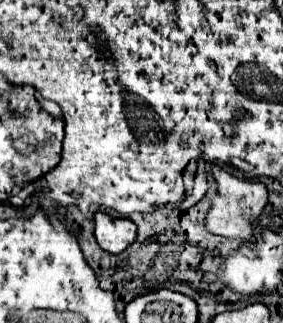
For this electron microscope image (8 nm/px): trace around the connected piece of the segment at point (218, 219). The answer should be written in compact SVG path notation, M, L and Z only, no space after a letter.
M219 166L211 168L213 178L217 182L217 194L215 194L215 202L209 208L207 216L205 216L205 226L211 234L219 234L225 238L239 238L239 240L253 240L253 230L251 230L251 222L261 214L261 210L267 204L267 190L263 184L259 182L249 182L249 180L239 180L235 176L231 176L229 172L225 172Z

